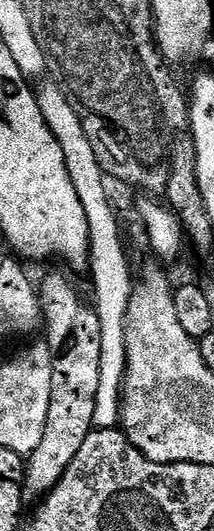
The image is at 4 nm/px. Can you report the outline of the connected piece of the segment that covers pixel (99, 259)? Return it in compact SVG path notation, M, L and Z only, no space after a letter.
M51 82L45 84L43 92L42 90L40 92L43 117L46 118L46 126L54 134L58 146L62 146L66 174L70 174L70 182L74 182L78 202L82 202L82 210L86 210L88 222L92 282L96 286L94 307L98 314L98 322L102 322L102 370L98 386L98 402L94 406L94 425L96 428L114 428L122 420L122 389L125 387L128 375L126 314L130 306L134 278L130 276L128 256L124 253L123 242L120 241L120 224L116 221L116 212L108 201L107 190L104 189L105 169L96 155L86 130L82 130L82 122L78 122L78 114L74 114L74 106L66 102L66 94L62 94L57 84Z

